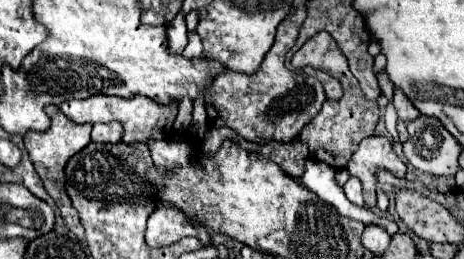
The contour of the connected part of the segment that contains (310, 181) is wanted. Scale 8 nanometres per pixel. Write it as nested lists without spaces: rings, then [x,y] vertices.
[[[309,158],[305,162],[305,170],[303,174],[297,178],[305,188],[309,188],[311,192],[315,192],[317,196],[321,196],[325,202],[331,202],[339,214],[343,216],[349,216],[349,218],[355,218],[359,222],[367,222],[367,224],[377,224],[381,228],[385,228],[389,234],[395,234],[398,232],[398,226],[385,218],[385,216],[379,216],[379,214],[373,214],[369,208],[359,208],[355,204],[351,204],[347,198],[345,198],[345,192],[343,188],[337,184],[335,180],[335,170],[315,158]]]

